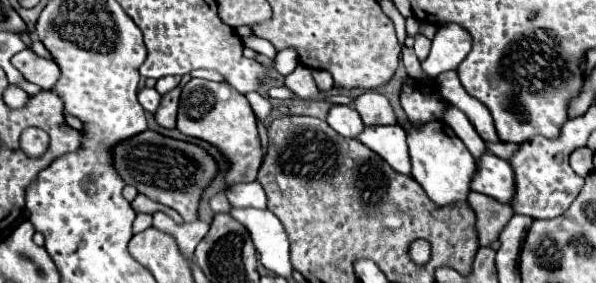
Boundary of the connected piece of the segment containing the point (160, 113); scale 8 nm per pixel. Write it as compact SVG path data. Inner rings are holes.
M175 87L173 91L165 93L163 99L161 99L161 105L155 113L155 119L161 127L167 127L167 129L173 129L175 127L175 121L177 121L177 103L179 103L181 95L181 89Z

